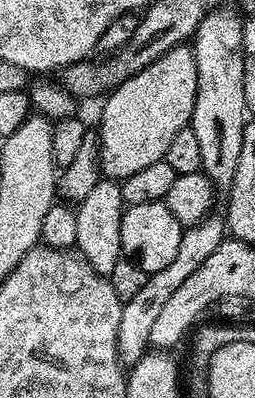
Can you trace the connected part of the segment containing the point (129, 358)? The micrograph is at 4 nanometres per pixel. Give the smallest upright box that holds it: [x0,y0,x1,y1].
[117,213,225,369]

